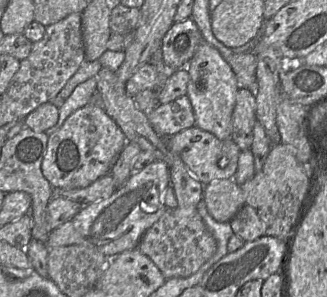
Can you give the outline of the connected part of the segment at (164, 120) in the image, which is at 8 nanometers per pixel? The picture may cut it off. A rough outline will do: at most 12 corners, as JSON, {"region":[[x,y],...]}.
{"region":[[187,94],[147,118],[163,138],[195,125]]}

